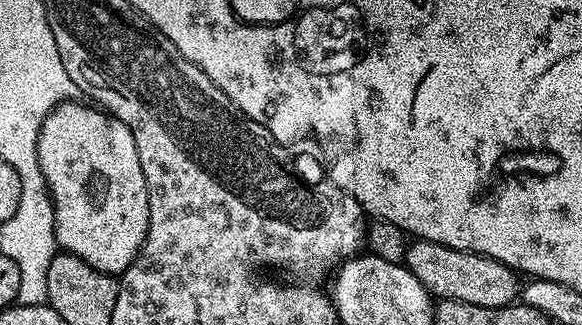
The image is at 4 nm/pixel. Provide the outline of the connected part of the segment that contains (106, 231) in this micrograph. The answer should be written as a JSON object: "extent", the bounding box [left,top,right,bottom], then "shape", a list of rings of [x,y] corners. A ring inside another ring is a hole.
{"extent":[37,99,149,275],"shape":[[[75,99],[63,101],[52,109],[43,120],[37,139],[37,159],[55,208],[55,244],[62,252],[72,253],[97,271],[122,275],[134,263],[147,239],[149,195],[145,175],[141,175],[141,163],[129,127],[102,108],[77,102]]]}

